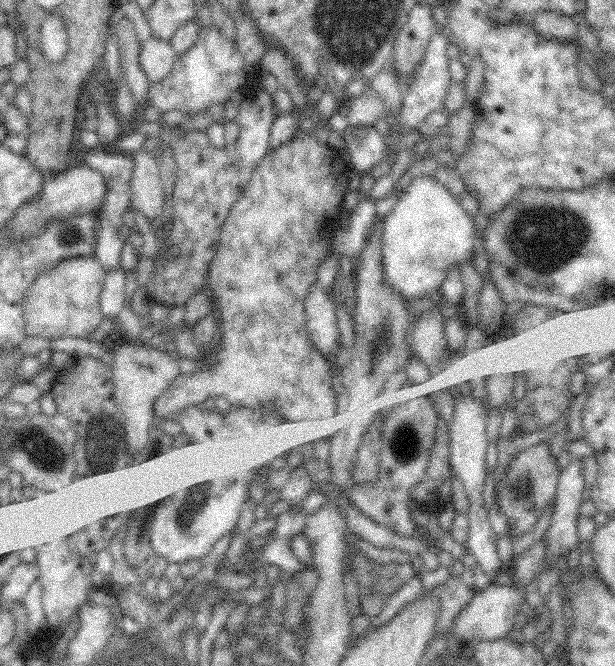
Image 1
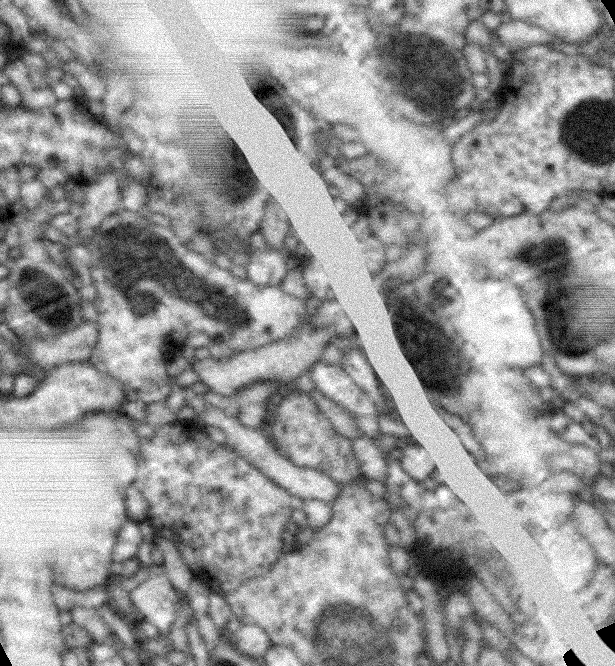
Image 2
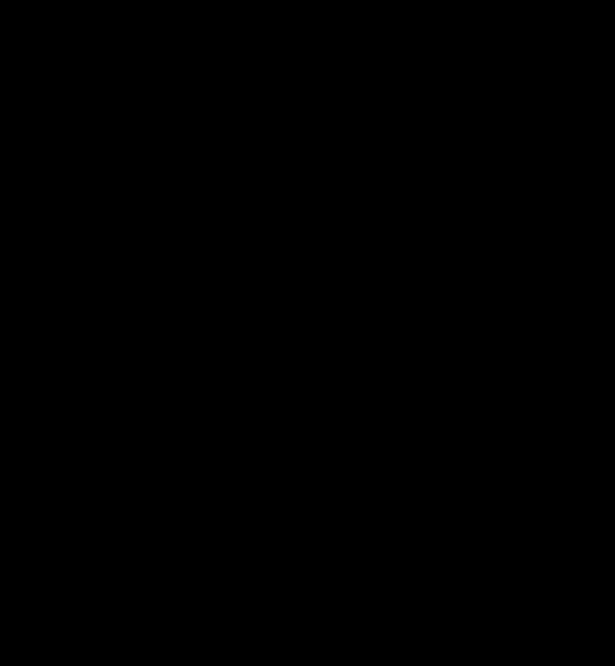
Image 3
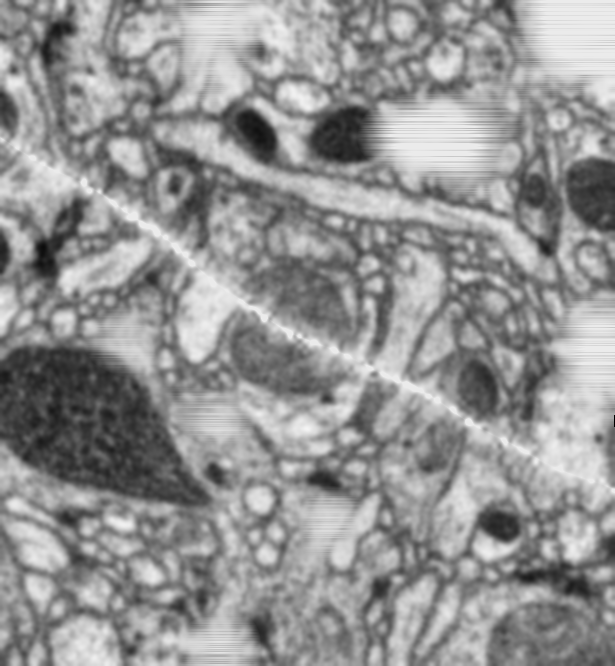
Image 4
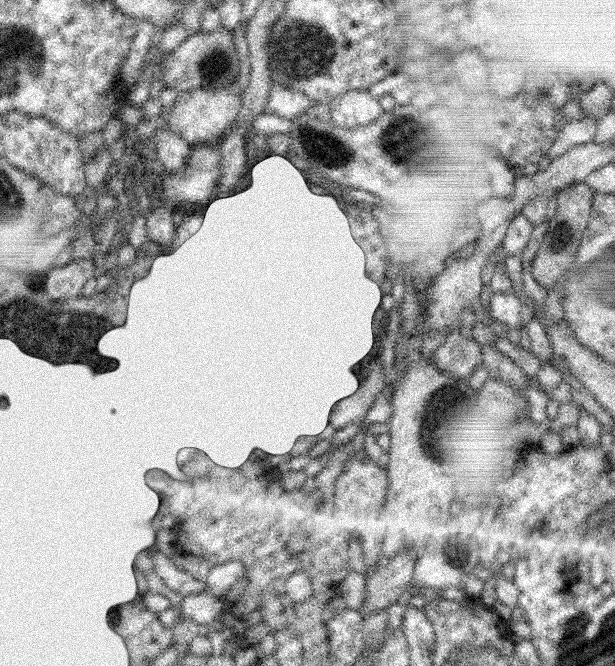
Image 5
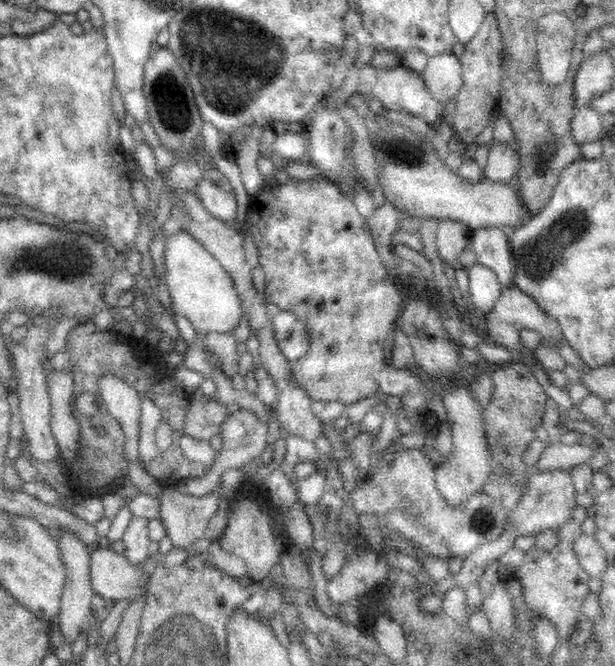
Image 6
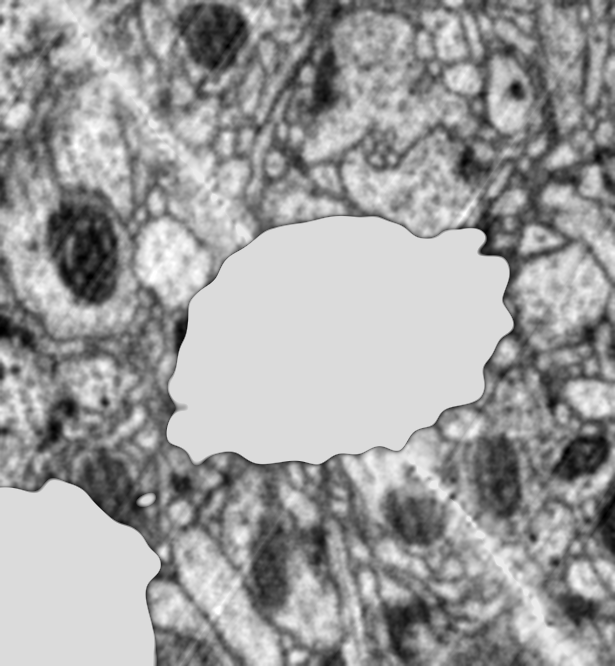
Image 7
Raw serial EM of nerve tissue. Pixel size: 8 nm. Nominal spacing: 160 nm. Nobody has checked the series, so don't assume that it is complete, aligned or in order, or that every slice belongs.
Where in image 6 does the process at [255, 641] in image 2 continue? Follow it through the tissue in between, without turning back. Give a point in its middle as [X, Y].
[444, 77]

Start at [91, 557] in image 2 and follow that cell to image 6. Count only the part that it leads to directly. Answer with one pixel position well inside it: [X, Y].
[518, 311]

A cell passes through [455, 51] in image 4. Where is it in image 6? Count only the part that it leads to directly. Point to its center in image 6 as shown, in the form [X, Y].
[466, 13]

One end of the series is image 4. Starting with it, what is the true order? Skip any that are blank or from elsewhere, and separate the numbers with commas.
4, 5, 6, 1, 7, 2

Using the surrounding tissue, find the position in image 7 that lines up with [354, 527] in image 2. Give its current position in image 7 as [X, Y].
[331, 144]

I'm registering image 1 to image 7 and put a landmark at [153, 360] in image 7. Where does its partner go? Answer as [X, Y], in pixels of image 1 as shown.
[465, 343]

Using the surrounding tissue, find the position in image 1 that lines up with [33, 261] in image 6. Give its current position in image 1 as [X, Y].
[595, 239]

